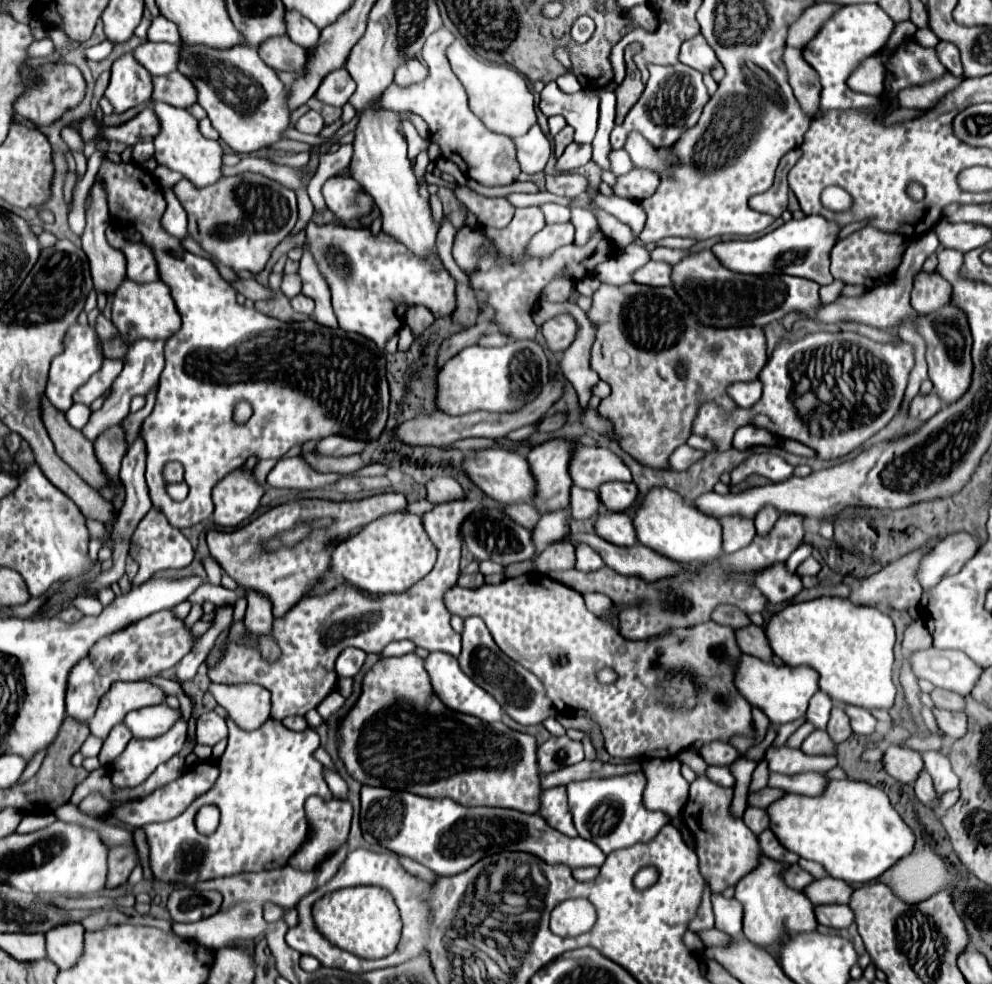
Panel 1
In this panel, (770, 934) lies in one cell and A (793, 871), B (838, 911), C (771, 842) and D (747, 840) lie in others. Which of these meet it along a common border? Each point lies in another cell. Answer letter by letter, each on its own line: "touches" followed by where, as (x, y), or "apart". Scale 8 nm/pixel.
A: touches (786, 883)
B: touches (814, 914)
C: touches (774, 860)
D: touches (748, 872)

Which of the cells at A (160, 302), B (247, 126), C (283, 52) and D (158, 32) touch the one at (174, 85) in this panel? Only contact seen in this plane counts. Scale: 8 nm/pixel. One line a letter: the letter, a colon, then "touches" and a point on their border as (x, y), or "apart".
A: apart
B: touches (190, 82)
C: apart
D: apart

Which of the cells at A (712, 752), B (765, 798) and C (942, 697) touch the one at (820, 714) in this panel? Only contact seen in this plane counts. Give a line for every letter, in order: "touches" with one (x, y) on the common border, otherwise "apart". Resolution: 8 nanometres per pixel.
A: apart
B: apart
C: apart

